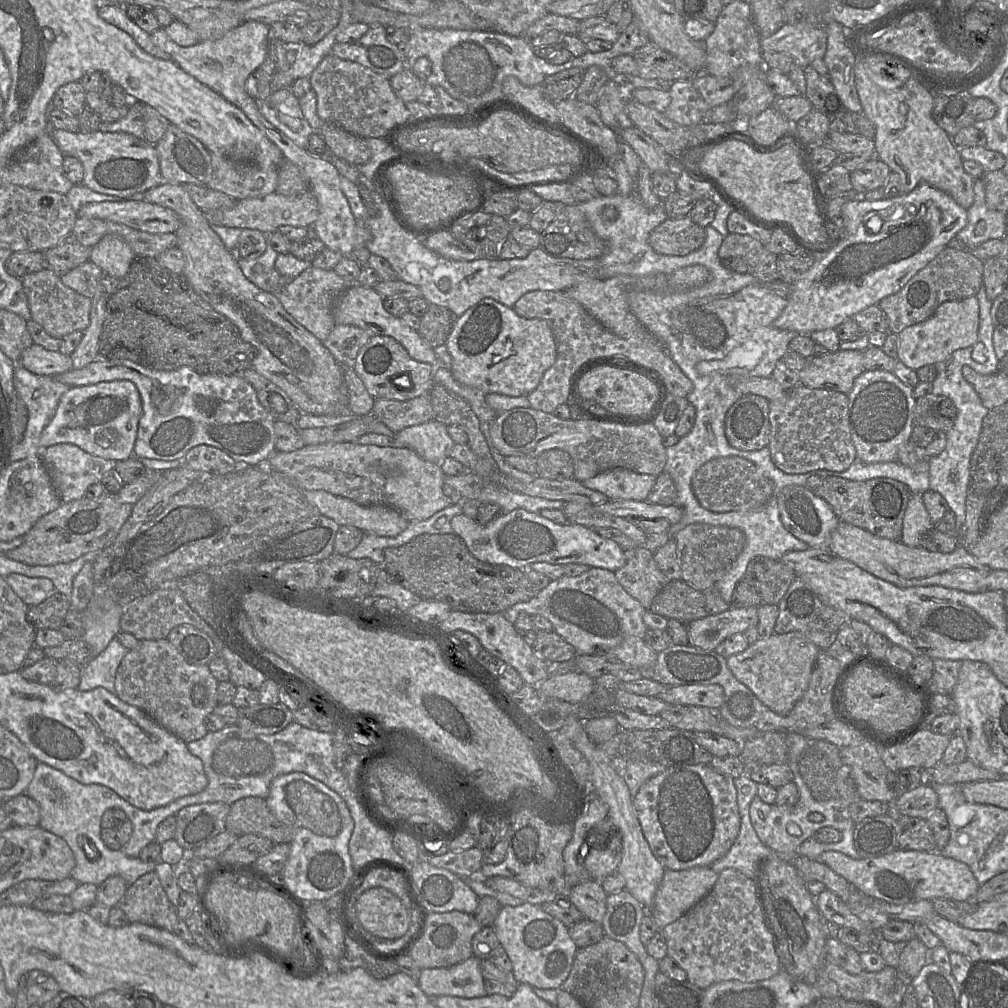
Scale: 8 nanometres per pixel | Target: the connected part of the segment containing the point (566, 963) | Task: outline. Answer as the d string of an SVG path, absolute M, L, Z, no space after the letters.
M524 902L519 906L502 906L493 926L501 946L512 962L512 973L519 983L528 983L539 989L559 989L572 969L577 945L571 939L568 927L560 920L546 913L541 905Z

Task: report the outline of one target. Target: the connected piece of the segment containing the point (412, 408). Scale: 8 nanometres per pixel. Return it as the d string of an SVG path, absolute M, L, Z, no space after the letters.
M430 392L407 401L377 398L371 414L395 434L434 419Z

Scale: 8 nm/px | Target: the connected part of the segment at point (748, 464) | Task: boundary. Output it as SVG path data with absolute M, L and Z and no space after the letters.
M729 456L714 458L702 465L693 475L691 487L699 504L708 511L755 512L767 504L773 494L774 484L751 461Z

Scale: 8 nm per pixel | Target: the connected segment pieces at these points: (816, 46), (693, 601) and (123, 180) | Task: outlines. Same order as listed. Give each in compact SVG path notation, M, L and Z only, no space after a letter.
M784 23L779 30L760 40L762 52L775 51L790 55L794 62L805 68L817 59L823 58L827 50L827 33L824 25Z
M683 580L667 583L654 598L649 610L684 624L707 616L705 595Z
M54 129L51 137L64 156L74 156L84 169L83 185L91 190L121 199L141 195L162 182L160 164L154 145L124 132L83 133Z

